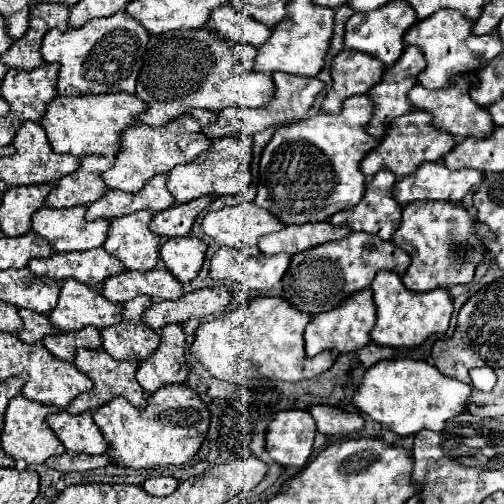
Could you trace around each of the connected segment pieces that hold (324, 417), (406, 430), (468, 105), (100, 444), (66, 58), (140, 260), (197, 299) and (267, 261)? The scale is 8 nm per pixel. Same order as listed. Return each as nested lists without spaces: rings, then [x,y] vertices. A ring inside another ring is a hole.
[[[318,404],[310,408],[310,414],[318,424],[318,432],[324,436],[350,436],[364,426],[364,418],[358,412],[348,412],[336,406]]]
[[[396,358],[396,360],[380,360],[370,370],[366,370],[360,386],[356,388],[356,392],[352,396],[352,404],[362,414],[366,414],[372,420],[376,420],[378,424],[388,426],[394,434],[398,434],[398,436],[410,436],[410,434],[420,432],[422,428],[440,430],[446,420],[450,420],[452,416],[458,416],[460,412],[464,412],[464,404],[468,402],[468,392],[470,392],[468,384],[460,384],[458,380],[442,376],[432,364],[428,364],[424,360]]]
[[[466,74],[466,76],[460,76],[456,78],[456,82],[450,86],[450,88],[444,88],[444,90],[438,90],[438,92],[432,92],[432,90],[426,90],[424,86],[416,84],[412,90],[410,90],[410,102],[414,104],[416,110],[424,110],[424,112],[430,112],[434,116],[434,124],[444,130],[444,132],[452,132],[454,136],[458,138],[468,138],[468,136],[474,136],[474,138],[488,138],[496,124],[492,122],[492,116],[488,114],[488,110],[480,104],[476,104],[472,98],[470,98],[470,90],[476,86],[476,76],[472,74]]]
[[[62,410],[48,416],[48,424],[54,428],[54,434],[62,440],[68,452],[106,454],[110,448],[100,428],[94,424],[92,412],[72,416],[66,410]]]
[[[116,12],[104,20],[90,20],[78,30],[50,30],[42,40],[42,58],[60,64],[58,94],[106,94],[106,92],[134,92],[142,56],[148,46],[148,32],[128,12]]]
[[[140,210],[112,220],[104,250],[116,256],[126,270],[152,270],[160,260],[160,236],[148,230],[152,212]]]
[[[226,286],[202,288],[182,296],[176,302],[156,302],[146,314],[144,324],[152,330],[162,330],[168,324],[184,324],[190,318],[204,318],[216,312],[222,312],[232,300],[232,292]]]
[[[222,246],[212,258],[210,276],[214,280],[234,280],[252,290],[270,290],[282,280],[290,260],[292,256],[286,252],[274,256],[248,256],[240,250]]]

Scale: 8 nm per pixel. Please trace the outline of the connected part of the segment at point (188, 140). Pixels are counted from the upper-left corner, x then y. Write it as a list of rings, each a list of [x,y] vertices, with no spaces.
[[[196,108],[188,112],[188,116],[180,116],[180,120],[172,120],[166,126],[148,126],[140,122],[126,128],[122,132],[122,152],[116,156],[114,166],[104,172],[104,182],[114,190],[140,192],[156,174],[166,174],[178,164],[188,164],[196,160],[196,156],[200,156],[204,150],[208,150],[212,140],[202,130],[214,120],[214,112]]]

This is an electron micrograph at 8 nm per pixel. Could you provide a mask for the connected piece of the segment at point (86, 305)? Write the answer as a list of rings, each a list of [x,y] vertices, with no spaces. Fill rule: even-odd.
[[[66,280],[50,320],[60,332],[76,332],[86,326],[102,330],[122,322],[122,304],[106,300],[96,288],[78,280]]]

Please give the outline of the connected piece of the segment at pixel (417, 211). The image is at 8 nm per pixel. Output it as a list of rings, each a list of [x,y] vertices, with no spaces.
[[[424,200],[408,204],[402,210],[400,228],[392,236],[392,242],[412,258],[412,264],[402,276],[404,286],[412,292],[428,292],[434,288],[450,290],[456,284],[470,284],[476,266],[486,260],[488,240],[494,240],[494,234],[486,224],[470,216],[462,204],[428,204]]]

